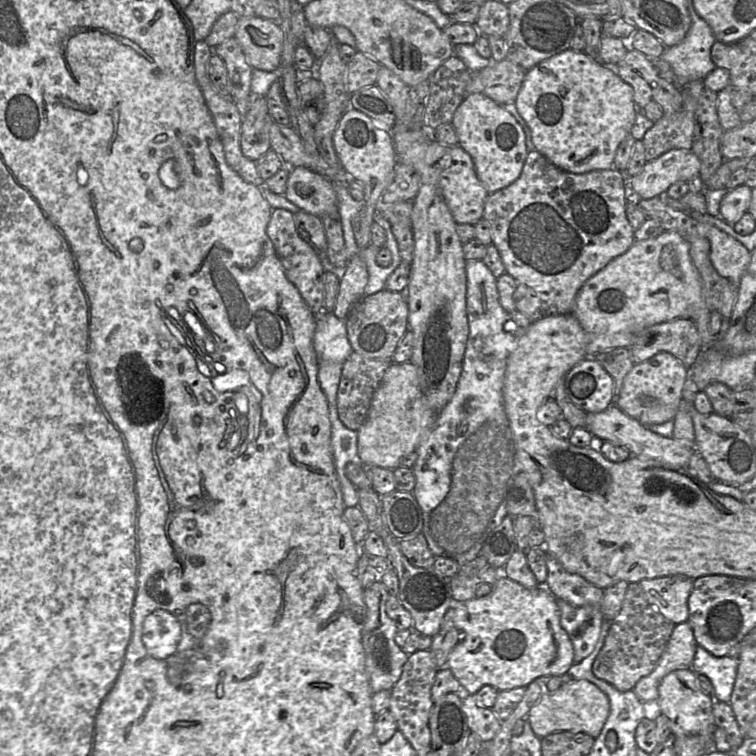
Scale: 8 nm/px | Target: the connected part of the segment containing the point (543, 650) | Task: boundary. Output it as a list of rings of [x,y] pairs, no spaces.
[[[500,572],[489,595],[453,605],[453,623],[460,632],[460,640],[451,651],[446,667],[459,681],[460,693],[474,695],[484,685],[498,691],[526,688],[539,677],[566,674],[574,664],[574,648],[561,627],[557,599],[544,586],[529,589]]]

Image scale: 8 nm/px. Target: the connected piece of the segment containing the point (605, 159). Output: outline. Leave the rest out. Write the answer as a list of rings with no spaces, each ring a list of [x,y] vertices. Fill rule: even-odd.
[[[571,48],[526,71],[515,105],[530,128],[536,151],[555,166],[575,174],[613,168],[617,149],[631,133],[639,112],[632,86],[622,80],[613,67],[598,63],[585,52],[577,52]]]

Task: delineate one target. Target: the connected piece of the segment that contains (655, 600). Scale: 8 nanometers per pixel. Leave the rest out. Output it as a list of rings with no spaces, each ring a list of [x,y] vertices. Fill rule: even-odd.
[[[673,575],[638,582],[650,604],[673,624],[688,622],[688,599],[694,580],[684,575]]]

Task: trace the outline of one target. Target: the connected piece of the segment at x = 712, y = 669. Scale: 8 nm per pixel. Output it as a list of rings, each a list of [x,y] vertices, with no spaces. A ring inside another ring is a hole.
[[[697,645],[691,668],[696,674],[702,674],[710,679],[714,687],[715,701],[729,704],[738,663],[737,656],[716,657]]]

